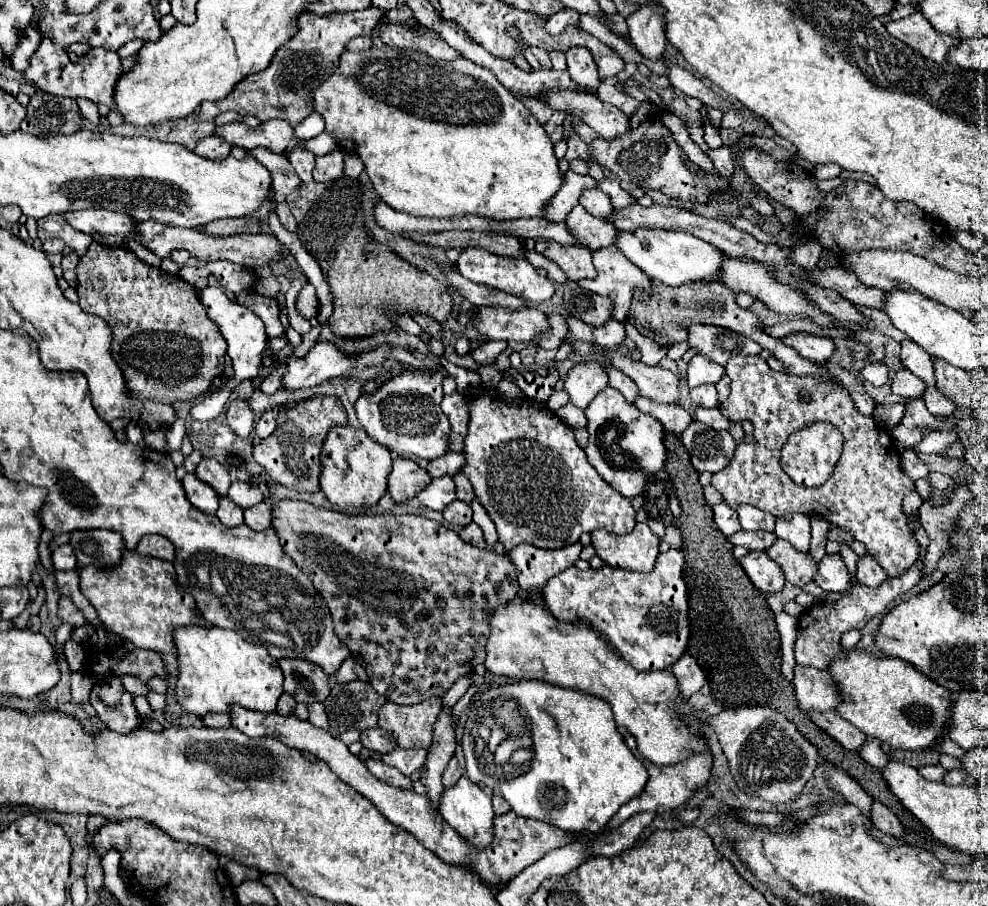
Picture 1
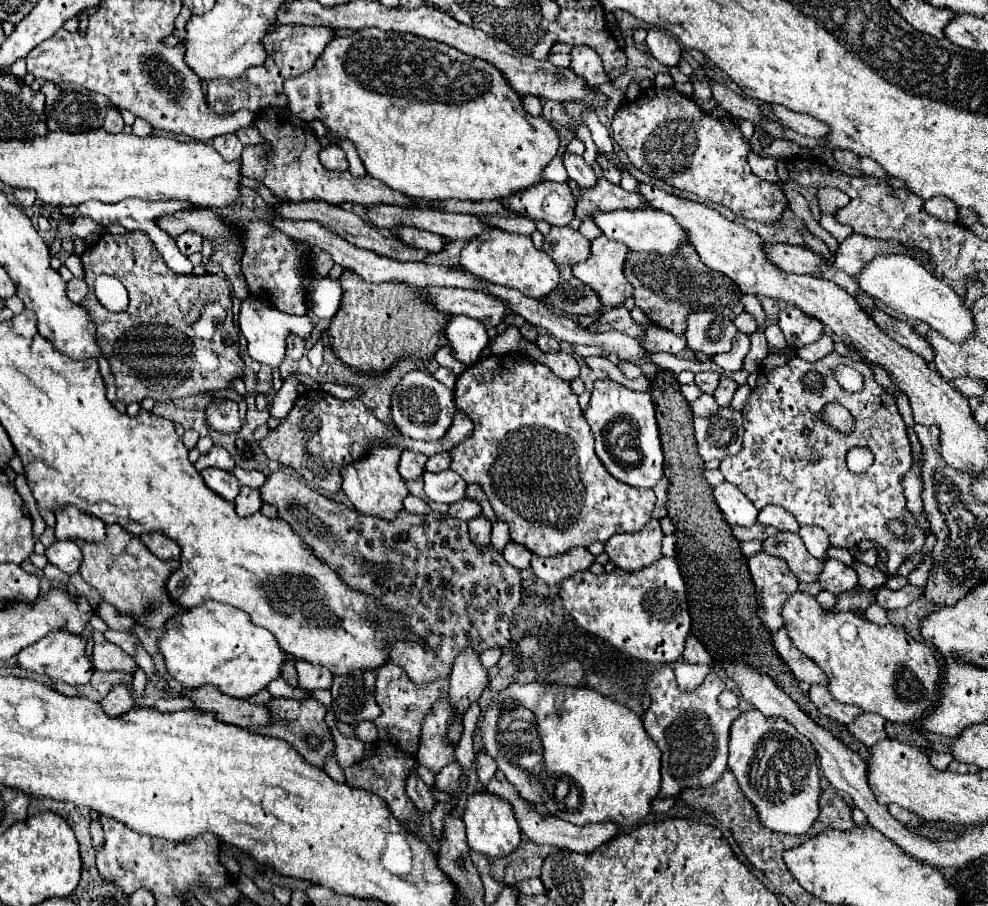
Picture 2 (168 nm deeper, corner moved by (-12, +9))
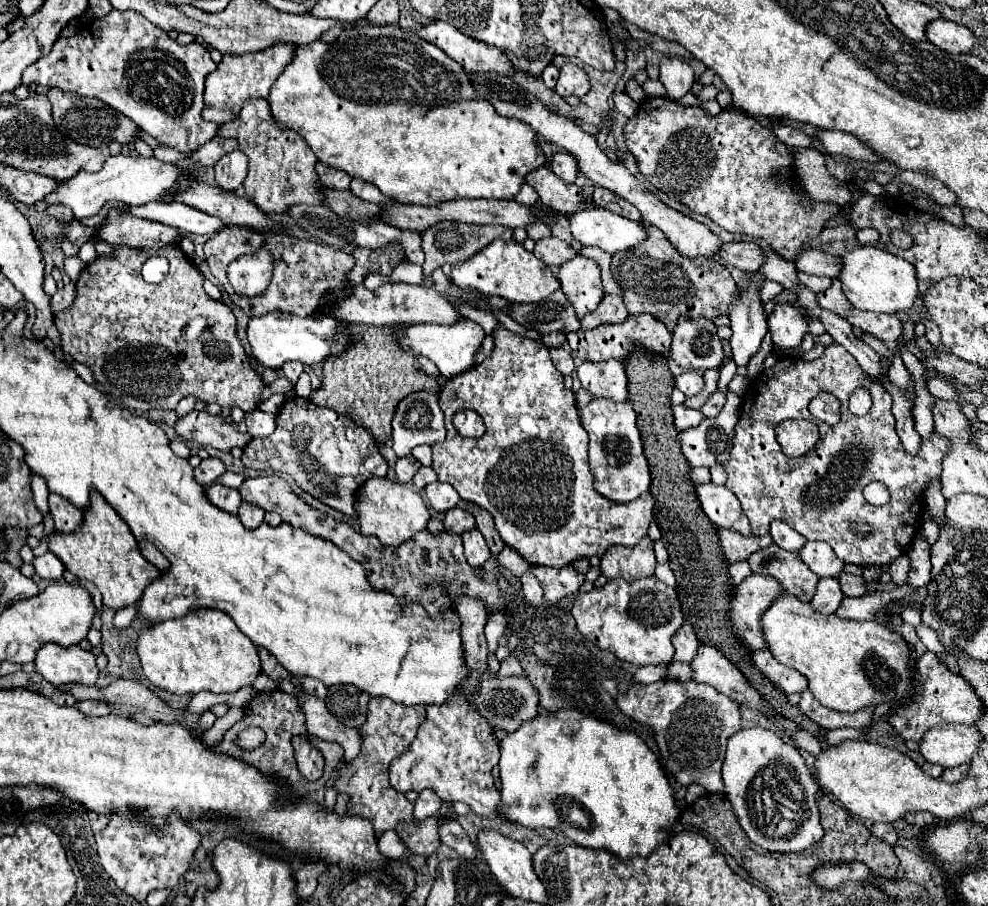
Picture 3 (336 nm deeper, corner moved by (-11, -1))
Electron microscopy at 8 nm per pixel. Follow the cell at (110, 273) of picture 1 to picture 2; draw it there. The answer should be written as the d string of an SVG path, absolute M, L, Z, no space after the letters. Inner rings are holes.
M130 233L126 237L122 235L102 235L100 241L96 245L90 245L86 247L86 251L82 253L82 263L84 263L84 271L86 271L86 285L88 285L88 295L86 299L82 301L84 307L90 309L94 321L96 321L96 327L98 327L98 341L100 341L100 347L104 349L104 357L108 359L110 367L112 367L112 373L116 377L116 387L118 387L118 401L122 401L124 405L130 405L130 403L140 403L142 399L150 397L154 401L174 401L174 399L180 399L180 397L186 397L186 395L198 395L198 393L206 393L206 391L218 391L218 389L226 389L230 385L230 381L234 377L240 377L242 371L244 371L244 361L240 359L240 353L238 353L238 327L234 325L234 315L232 315L232 287L226 279L218 277L218 275L180 275L180 273L172 273L172 269L168 269L168 265L164 265L164 259L160 257L160 253L156 253L156 247L152 245L152 241L148 241L148 237L144 237L144 233ZM100 273L108 273L108 275L114 275L116 279L122 281L122 285L126 287L128 291L128 297L130 297L130 305L126 311L122 313L114 313L114 311L108 311L94 295L94 279L100 275Z

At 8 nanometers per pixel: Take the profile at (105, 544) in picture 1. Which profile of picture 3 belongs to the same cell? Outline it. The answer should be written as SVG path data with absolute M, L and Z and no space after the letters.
M49 493L49 511L53 515L55 527L61 533L71 533L71 529L79 527L79 523L83 521L81 511L73 503L69 503L65 497L57 495L57 493Z

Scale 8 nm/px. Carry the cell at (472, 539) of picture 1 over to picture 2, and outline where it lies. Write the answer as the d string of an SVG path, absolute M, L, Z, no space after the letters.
M478 515L474 517L470 523L468 523L468 529L470 529L470 539L480 545L480 547L486 547L490 545L490 521L484 517L484 515Z

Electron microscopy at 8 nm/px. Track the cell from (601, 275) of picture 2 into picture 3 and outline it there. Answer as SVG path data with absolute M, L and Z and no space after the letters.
M577 255L559 267L557 277L561 281L561 291L575 307L579 319L583 319L585 313L593 311L599 305L599 299L603 297L603 285L599 265L595 261Z

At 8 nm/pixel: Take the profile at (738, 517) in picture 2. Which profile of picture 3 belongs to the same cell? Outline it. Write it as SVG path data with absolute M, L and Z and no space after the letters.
M701 483L695 485L695 491L703 513L709 517L713 525L729 527L743 535L751 533L747 531L747 519L739 507L739 499L725 485Z

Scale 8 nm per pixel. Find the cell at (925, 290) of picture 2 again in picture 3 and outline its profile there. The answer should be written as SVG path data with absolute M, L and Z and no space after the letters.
M857 245L841 255L841 265L843 267L837 279L841 281L843 293L855 309L873 313L899 313L915 305L919 293L915 269L905 259L899 259L873 245Z

